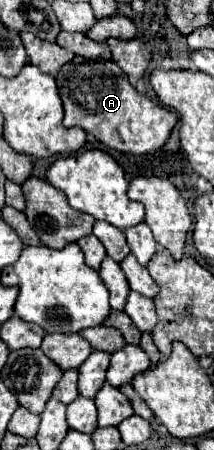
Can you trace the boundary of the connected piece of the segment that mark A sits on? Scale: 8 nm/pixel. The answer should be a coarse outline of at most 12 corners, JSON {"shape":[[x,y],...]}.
{"shape":[[114,61],[56,75],[64,127],[120,153],[160,149],[178,121]]}

